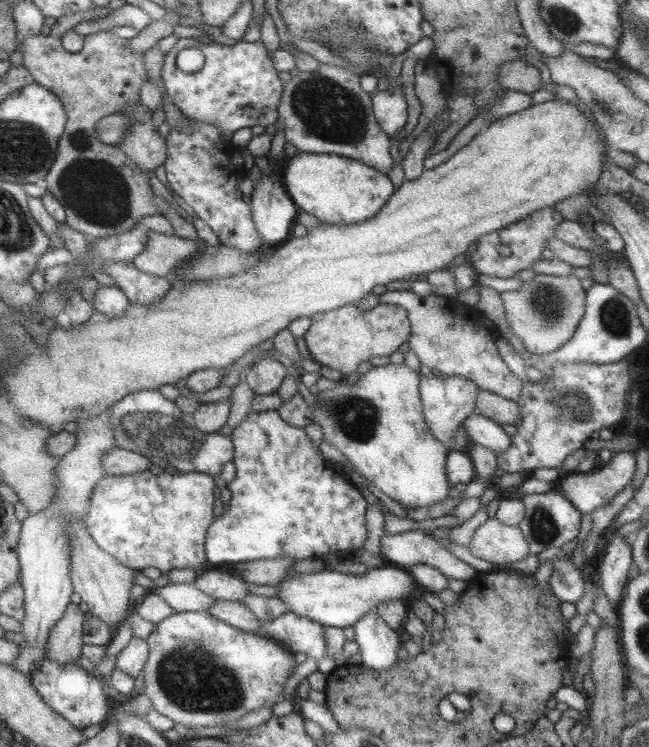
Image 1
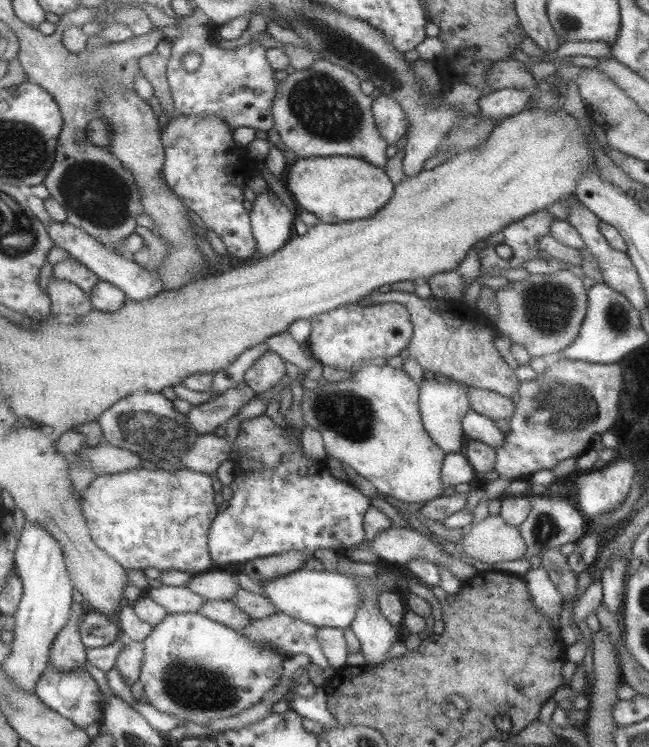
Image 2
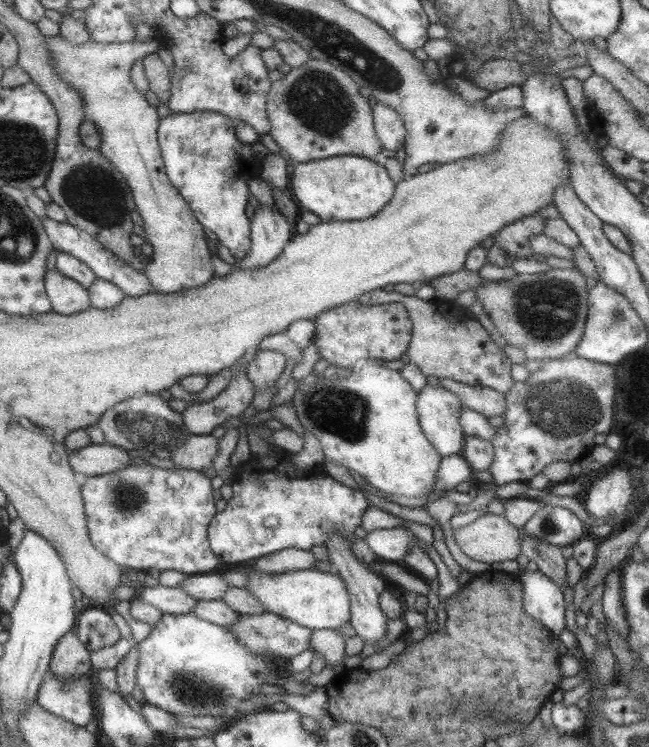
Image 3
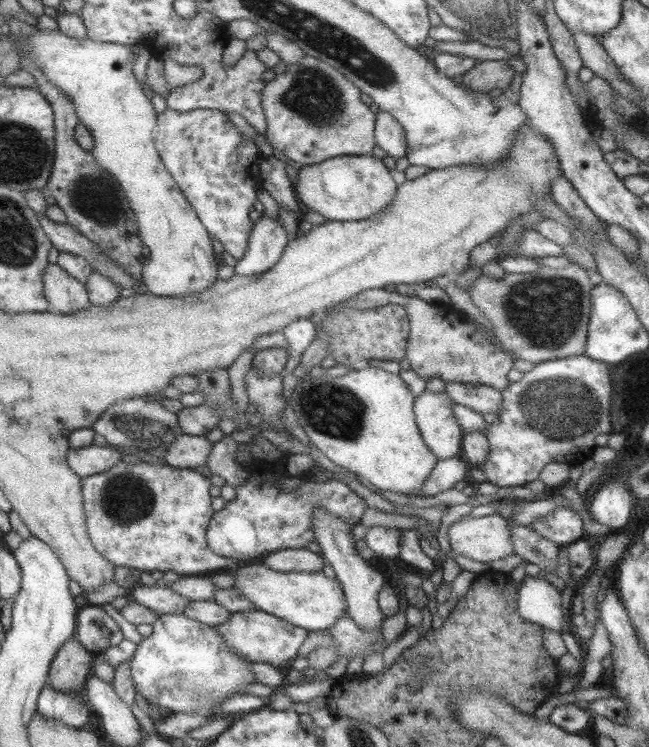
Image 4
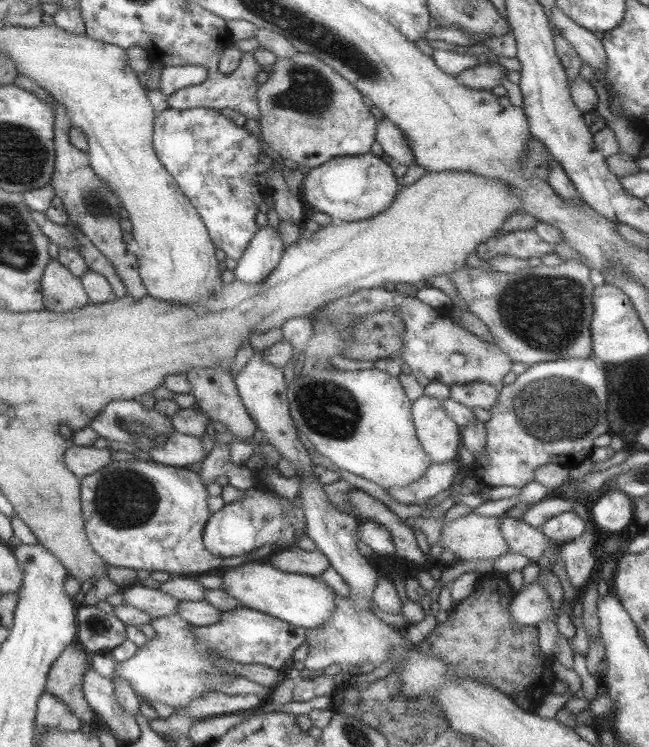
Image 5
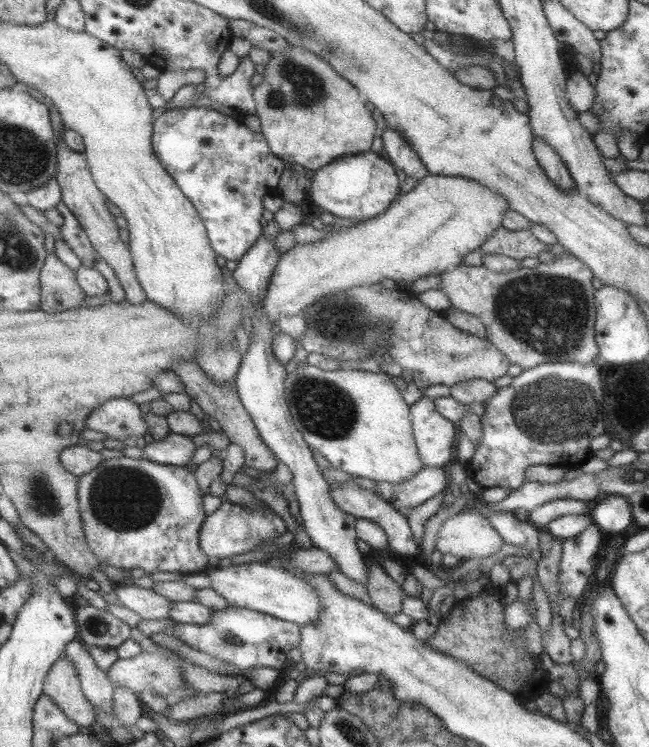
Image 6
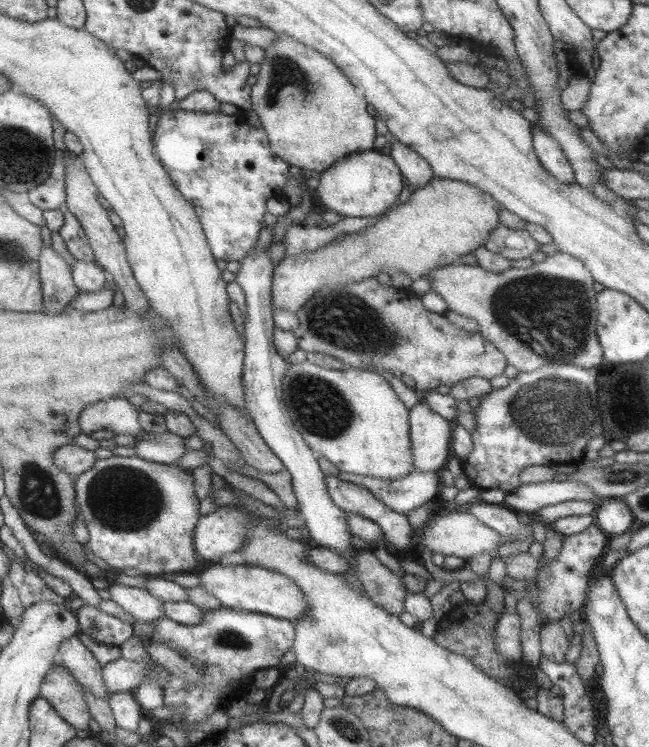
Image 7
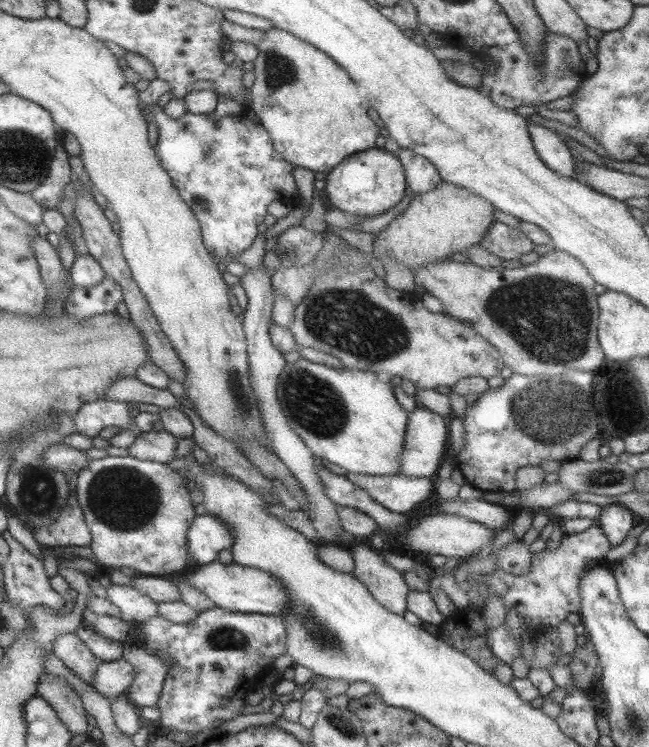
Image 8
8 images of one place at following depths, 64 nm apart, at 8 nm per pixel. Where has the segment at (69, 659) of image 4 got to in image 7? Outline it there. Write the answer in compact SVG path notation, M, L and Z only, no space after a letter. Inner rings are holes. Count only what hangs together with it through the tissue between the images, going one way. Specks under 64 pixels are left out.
M62 665L52 666L43 677L39 694L76 730L88 728L91 717L82 688Z

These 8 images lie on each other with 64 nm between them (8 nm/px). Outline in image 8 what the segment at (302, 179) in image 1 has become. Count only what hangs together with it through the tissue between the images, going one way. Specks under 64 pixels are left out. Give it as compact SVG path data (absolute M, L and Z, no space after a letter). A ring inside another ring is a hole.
M371 147L341 160L325 176L323 196L328 207L353 216L372 217L395 206L405 192L405 171L399 159L384 148Z

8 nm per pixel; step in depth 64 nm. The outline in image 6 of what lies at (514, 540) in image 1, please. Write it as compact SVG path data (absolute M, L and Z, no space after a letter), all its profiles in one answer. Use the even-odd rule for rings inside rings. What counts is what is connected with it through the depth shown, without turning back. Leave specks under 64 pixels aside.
M476 507L457 513L443 522L441 529L437 532L435 540L435 550L442 555L452 555L457 557L459 561L467 561L468 559L485 559L495 554L504 544L499 534L489 526L489 521L485 520Z

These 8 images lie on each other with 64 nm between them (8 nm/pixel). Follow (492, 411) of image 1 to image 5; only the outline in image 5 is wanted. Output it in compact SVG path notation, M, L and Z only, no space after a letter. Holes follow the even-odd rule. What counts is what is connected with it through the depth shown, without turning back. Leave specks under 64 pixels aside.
M469 382L463 384L450 384L449 398L469 408L490 410L496 403L500 386L491 386L485 382Z

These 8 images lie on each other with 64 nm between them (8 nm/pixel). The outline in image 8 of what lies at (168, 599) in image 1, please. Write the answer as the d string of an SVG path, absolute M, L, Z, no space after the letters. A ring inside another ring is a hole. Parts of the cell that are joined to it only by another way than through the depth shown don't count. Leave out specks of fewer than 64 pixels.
M105 583L105 598L113 606L119 609L120 618L128 623L145 622L158 615L157 602L151 598L139 594L131 586L117 586L117 584Z

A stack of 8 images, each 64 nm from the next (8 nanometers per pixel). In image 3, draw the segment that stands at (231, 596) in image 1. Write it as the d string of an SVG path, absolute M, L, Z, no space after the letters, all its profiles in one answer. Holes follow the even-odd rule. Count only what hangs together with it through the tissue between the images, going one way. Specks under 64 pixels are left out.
M215 571L211 574L187 575L177 588L197 601L219 600L227 591L228 585L221 578L221 573Z

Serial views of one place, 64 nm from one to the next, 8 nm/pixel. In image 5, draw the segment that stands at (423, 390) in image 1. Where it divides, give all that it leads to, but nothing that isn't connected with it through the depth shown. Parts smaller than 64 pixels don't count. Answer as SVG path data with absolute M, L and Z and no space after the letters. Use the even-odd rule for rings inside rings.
M421 395L411 403L411 414L418 443L432 463L444 463L451 459L457 459L460 428L445 412L441 399Z

